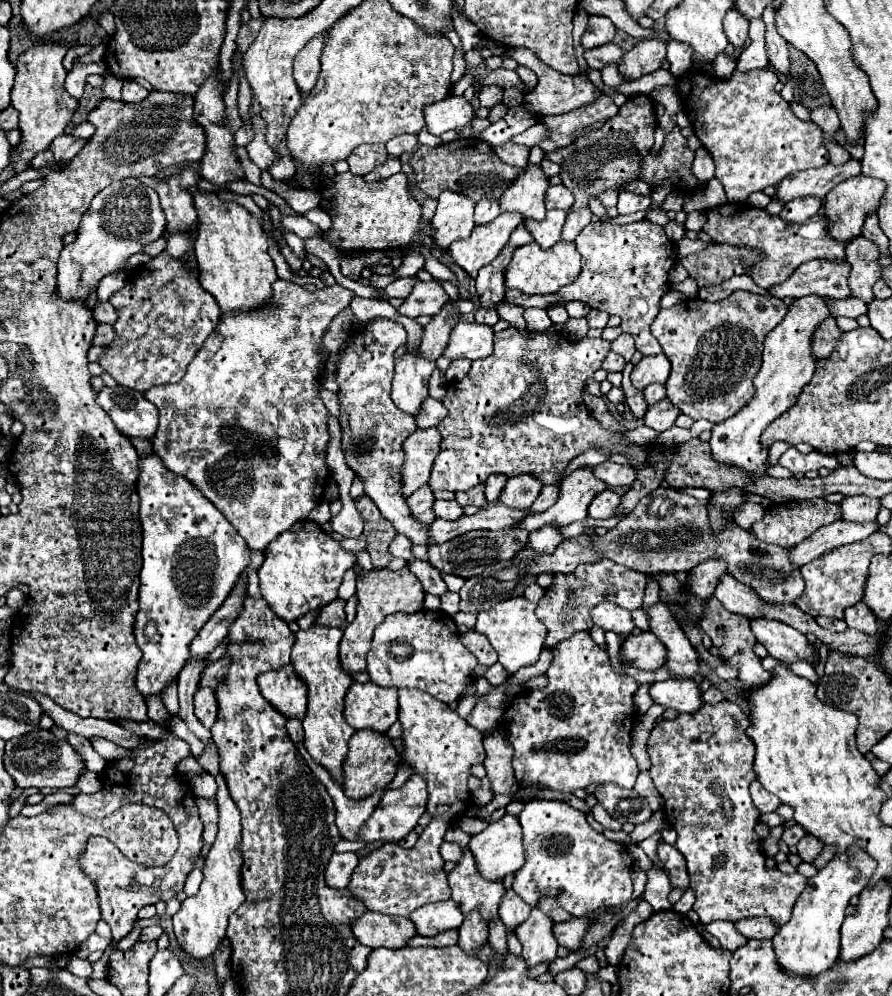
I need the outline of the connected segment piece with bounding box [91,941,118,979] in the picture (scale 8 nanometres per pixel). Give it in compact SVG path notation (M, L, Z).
M113 942L110 944L109 948L107 948L107 950L105 950L105 954L103 955L103 957L92 964L92 968L93 968L93 973L91 978L92 979L102 979L105 978L107 976L107 967L108 967L108 963L109 963L109 954L110 954L110 948L112 949L113 947L115 947L117 945L118 942Z

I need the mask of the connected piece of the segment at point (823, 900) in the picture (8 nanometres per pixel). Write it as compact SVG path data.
M849 848L823 866L817 876L807 882L807 888L795 902L793 916L773 936L775 954L779 964L795 976L817 976L835 964L839 958L839 928L845 920L845 908L849 900L861 894L875 872L875 858L863 852L863 848Z

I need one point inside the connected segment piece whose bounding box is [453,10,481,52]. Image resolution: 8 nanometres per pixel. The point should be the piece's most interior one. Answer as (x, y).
(469, 33)

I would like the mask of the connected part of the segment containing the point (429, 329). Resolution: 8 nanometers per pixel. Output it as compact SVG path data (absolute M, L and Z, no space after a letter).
M447 302L443 310L433 316L433 320L425 326L425 334L419 346L419 354L427 360L437 360L449 344L449 332L459 322L459 314L453 314L453 302Z

